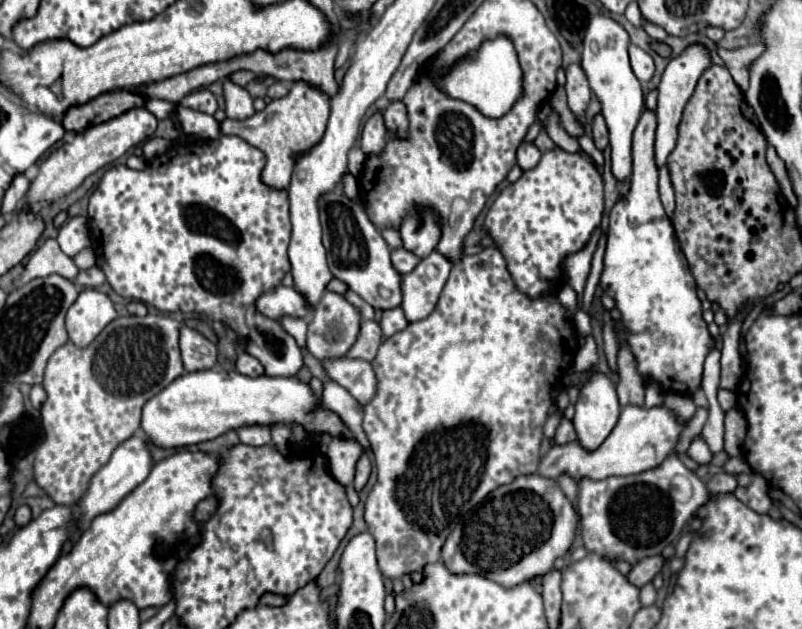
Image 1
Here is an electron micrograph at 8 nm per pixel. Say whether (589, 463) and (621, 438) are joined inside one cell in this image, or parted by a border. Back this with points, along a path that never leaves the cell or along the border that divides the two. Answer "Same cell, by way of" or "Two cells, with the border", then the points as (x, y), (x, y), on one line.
Same cell, by way of (608, 455)

